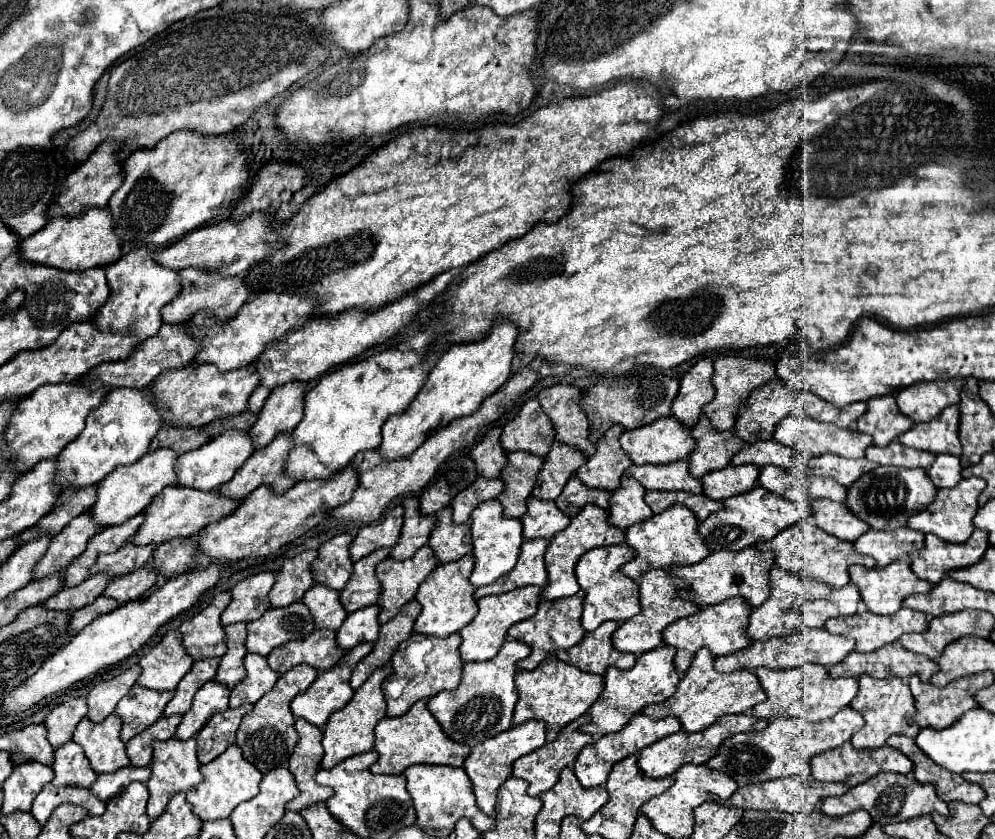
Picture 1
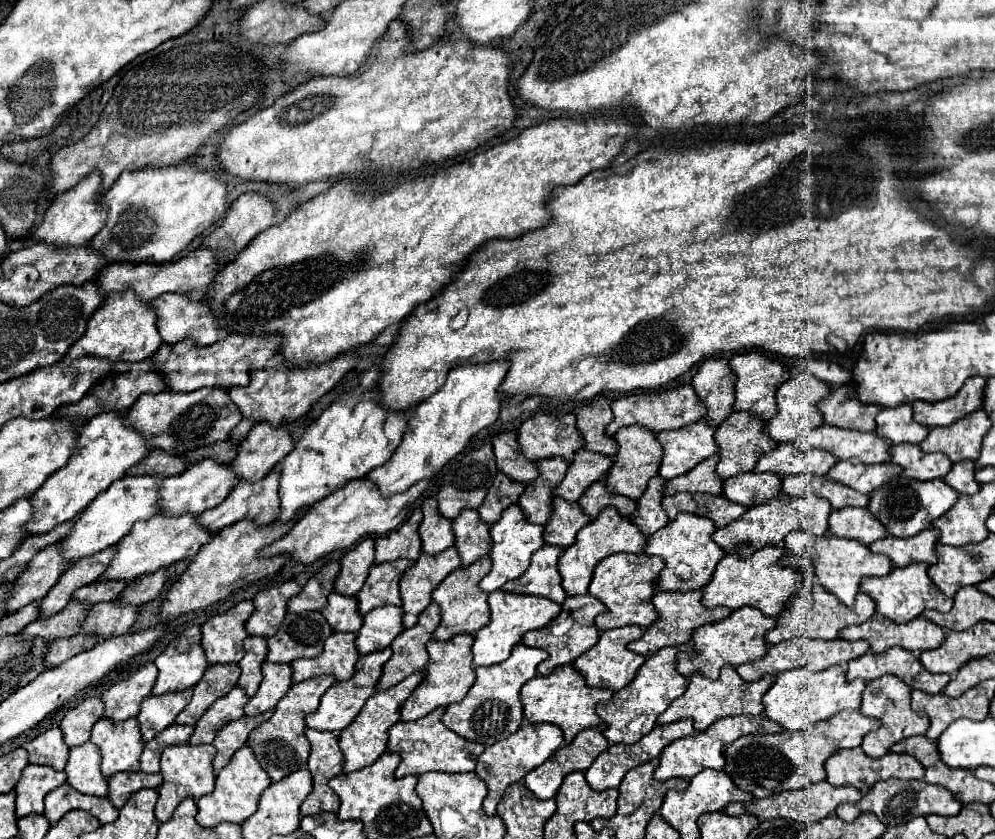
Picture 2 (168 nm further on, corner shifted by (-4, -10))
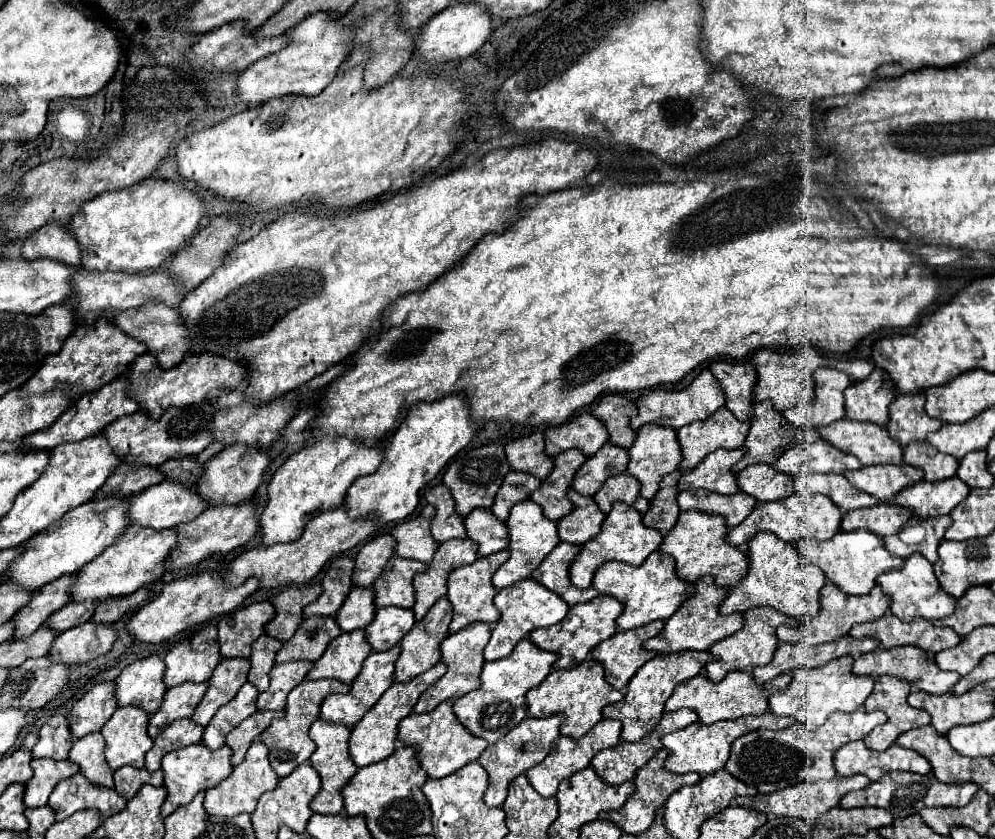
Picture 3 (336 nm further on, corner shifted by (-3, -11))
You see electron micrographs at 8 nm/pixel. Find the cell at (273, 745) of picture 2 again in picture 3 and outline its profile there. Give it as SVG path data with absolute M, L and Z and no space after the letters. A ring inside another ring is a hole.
M319 679L319 681L301 681L295 689L291 689L287 697L287 707L285 707L285 717L271 721L271 725L261 733L261 741L269 747L269 761L273 771L283 779L291 771L295 771L299 765L309 761L311 753L315 751L315 743L309 739L309 727L313 721L319 719L319 707L323 699L331 693L347 693L351 689L345 683L339 683L335 679Z

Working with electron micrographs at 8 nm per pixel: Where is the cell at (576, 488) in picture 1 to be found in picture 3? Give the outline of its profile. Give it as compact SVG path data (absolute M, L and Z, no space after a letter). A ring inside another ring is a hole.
M627 473L609 477L601 485L601 489L593 495L593 499L599 505L601 513L609 513L609 509L615 501L633 505L633 509L637 509L639 513L645 513L649 509L649 501L639 495L639 481Z

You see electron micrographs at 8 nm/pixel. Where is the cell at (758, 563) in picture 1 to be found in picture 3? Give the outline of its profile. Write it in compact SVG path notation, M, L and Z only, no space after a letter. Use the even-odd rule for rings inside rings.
M757 533L747 545L745 545L745 555L747 555L747 575L743 579L727 589L727 597L723 599L719 613L729 615L729 613L743 613L751 607L773 607L779 613L785 613L789 617L801 617L809 615L815 617L819 611L819 591L825 583L823 571L807 561L793 543L779 541L773 533Z

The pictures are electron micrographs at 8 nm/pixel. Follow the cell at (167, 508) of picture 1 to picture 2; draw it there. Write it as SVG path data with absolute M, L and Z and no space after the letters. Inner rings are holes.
M156 514L148 520L138 520L130 534L124 536L124 540L120 540L120 544L116 544L116 556L110 560L108 568L104 570L104 574L98 578L98 582L106 582L106 580L134 580L152 572L158 572L160 568L168 568L174 562L180 560L190 560L192 556L196 556L196 552L212 538L212 532L204 532L202 528L198 528L196 524L196 516L192 514L184 514L184 516L164 516L164 514Z

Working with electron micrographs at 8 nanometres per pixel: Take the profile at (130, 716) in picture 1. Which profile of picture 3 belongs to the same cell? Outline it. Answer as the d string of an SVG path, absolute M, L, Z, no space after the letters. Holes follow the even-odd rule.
M181 683L167 689L157 713L149 715L149 737L155 739L167 725L193 715L193 709L207 691L207 683Z

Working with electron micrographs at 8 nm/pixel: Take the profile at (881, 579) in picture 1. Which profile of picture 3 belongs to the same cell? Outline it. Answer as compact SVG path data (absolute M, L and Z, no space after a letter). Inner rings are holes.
M919 553L911 555L905 565L901 569L895 569L895 571L887 571L883 573L879 579L877 579L877 585L889 595L889 609L893 615L897 615L899 619L903 621L913 621L917 617L923 617L923 619L941 619L945 615L951 615L955 605L953 605L953 597L947 595L939 583L937 583L937 577L933 573L933 565Z

